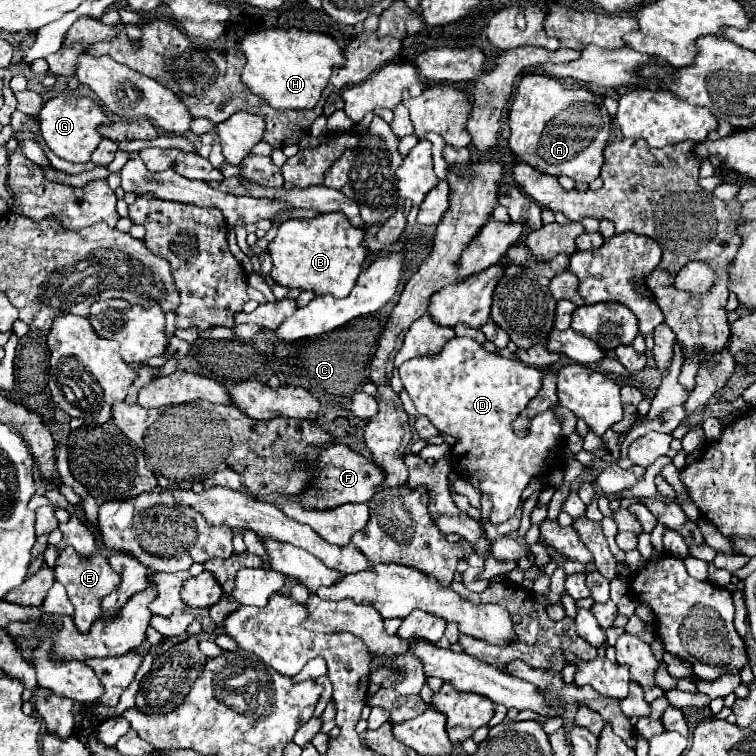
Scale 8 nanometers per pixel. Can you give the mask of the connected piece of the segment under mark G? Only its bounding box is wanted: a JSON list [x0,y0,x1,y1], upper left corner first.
[40,96,116,164]

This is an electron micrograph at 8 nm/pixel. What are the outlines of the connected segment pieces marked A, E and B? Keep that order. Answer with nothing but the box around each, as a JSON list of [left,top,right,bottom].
[[508,74,612,182],[54,546,120,634],[270,212,368,298]]

